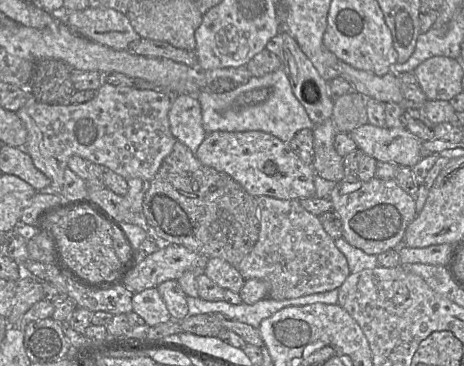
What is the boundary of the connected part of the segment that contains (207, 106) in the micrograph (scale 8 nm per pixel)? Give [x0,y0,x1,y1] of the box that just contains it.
[196,67,315,143]

